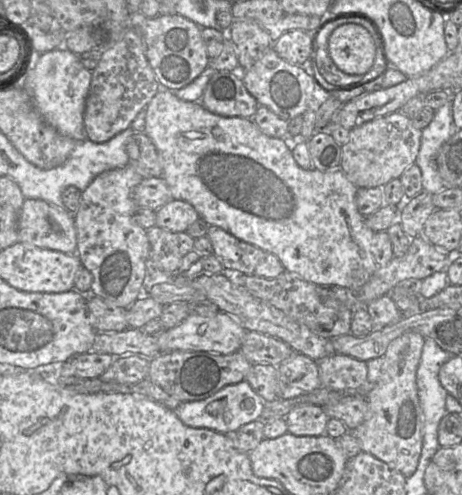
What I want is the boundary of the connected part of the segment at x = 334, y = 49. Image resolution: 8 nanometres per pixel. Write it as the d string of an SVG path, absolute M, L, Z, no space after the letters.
M347 23L330 35L329 54L336 67L348 75L364 75L376 57L376 39L363 26Z

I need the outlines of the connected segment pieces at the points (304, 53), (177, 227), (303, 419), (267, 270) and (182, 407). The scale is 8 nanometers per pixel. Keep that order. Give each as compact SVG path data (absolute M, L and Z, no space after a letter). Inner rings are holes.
M300 29L289 30L272 43L272 48L286 62L301 66L313 53L308 31Z
M171 200L155 212L156 226L171 232L185 232L200 218L194 207L182 200Z
M302 405L285 416L287 431L295 436L320 436L325 434L328 415L321 406Z
M210 226L206 236L223 268L266 279L275 278L285 271L276 255L244 242L220 227Z
M246 380L223 387L203 400L182 402L175 410L180 421L189 427L206 428L219 433L234 433L243 425L259 419L265 405Z

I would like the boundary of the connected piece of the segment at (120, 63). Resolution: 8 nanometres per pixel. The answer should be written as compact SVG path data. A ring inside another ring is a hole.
M136 29L123 36L102 53L92 78L84 110L84 128L88 140L101 143L130 127L137 114L158 91L159 82L147 60L145 44Z

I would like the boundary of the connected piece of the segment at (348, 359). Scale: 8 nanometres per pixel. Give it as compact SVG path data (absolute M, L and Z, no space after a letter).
M333 354L317 361L321 388L352 393L368 380L365 361L351 356Z

